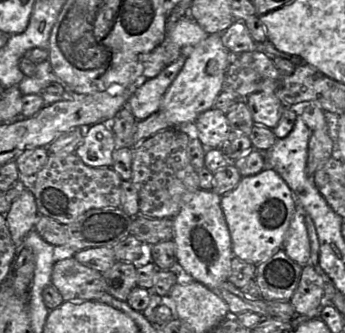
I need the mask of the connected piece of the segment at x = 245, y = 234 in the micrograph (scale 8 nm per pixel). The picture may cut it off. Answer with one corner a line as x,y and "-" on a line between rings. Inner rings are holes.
265,167
256,175
242,177
233,190
221,196
220,204
235,257
257,266
283,250
296,201
287,183
274,169

